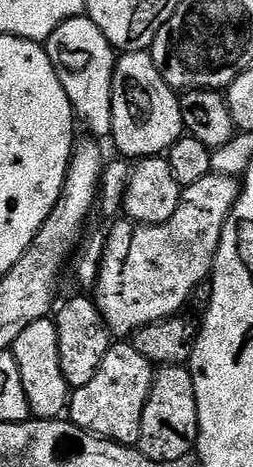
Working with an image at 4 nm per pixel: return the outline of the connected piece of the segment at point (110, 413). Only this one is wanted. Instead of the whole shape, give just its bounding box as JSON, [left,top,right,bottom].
[68,343,155,446]

